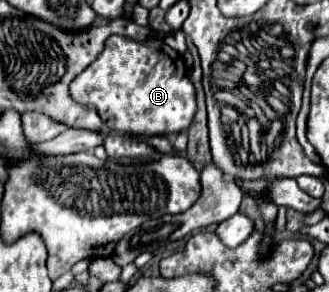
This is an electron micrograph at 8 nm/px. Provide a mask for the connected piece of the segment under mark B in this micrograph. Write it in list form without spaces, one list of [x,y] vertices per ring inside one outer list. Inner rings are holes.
[[[110,36],[104,44],[104,52],[80,74],[76,76],[72,82],[70,82],[70,96],[78,102],[78,104],[84,104],[84,106],[94,106],[100,114],[100,118],[104,120],[104,126],[106,130],[112,130],[112,132],[120,132],[120,134],[134,134],[134,136],[168,136],[168,138],[176,138],[180,132],[186,132],[190,128],[190,124],[194,122],[194,116],[196,116],[196,90],[194,90],[194,84],[192,80],[186,76],[186,64],[184,64],[184,58],[182,54],[178,54],[176,50],[172,50],[162,38],[150,38],[148,42],[134,42],[134,40],[128,40],[128,38],[122,38],[122,36]]]

